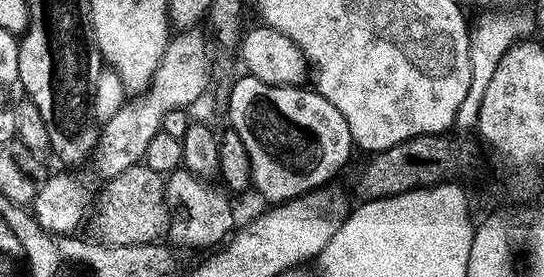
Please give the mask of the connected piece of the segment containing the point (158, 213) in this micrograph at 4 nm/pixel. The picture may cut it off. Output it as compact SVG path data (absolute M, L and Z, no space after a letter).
M132 165L119 175L108 178L109 197L101 201L97 209L97 233L106 245L152 245L157 237L166 232L169 224L169 202L165 200L165 177L160 173L151 171L146 165Z

